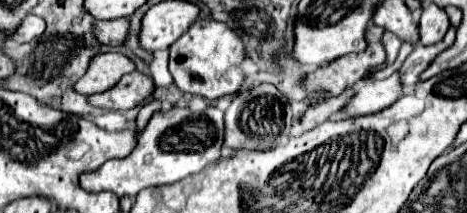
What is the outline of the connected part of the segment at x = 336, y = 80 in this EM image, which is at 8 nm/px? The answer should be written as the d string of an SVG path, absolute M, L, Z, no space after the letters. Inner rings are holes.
M369 25L367 31L365 31L365 41L367 41L367 49L361 51L361 53L351 53L351 55L343 55L339 59L335 59L333 63L325 65L325 67L317 67L315 71L309 71L301 83L301 87L305 89L307 93L307 101L311 107L331 99L331 97L339 97L343 91L347 89L353 89L359 81L365 81L365 79L371 79L373 77L373 69L383 65L387 61L387 53L385 53L385 47L381 43L381 37L385 33L383 27L377 27L377 25Z

